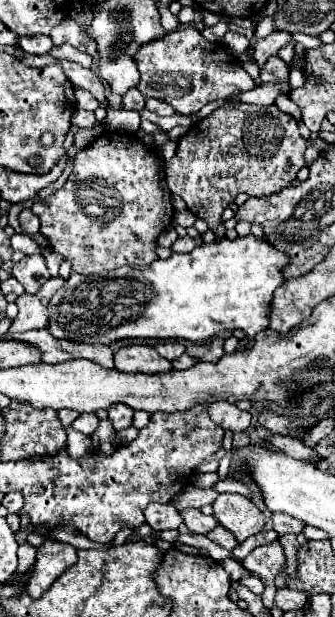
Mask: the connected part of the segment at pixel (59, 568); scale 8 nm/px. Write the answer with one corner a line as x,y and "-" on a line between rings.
46,538
46,542
38,548
34,574
26,586
26,594
32,600
38,600
76,560
78,556
74,546

